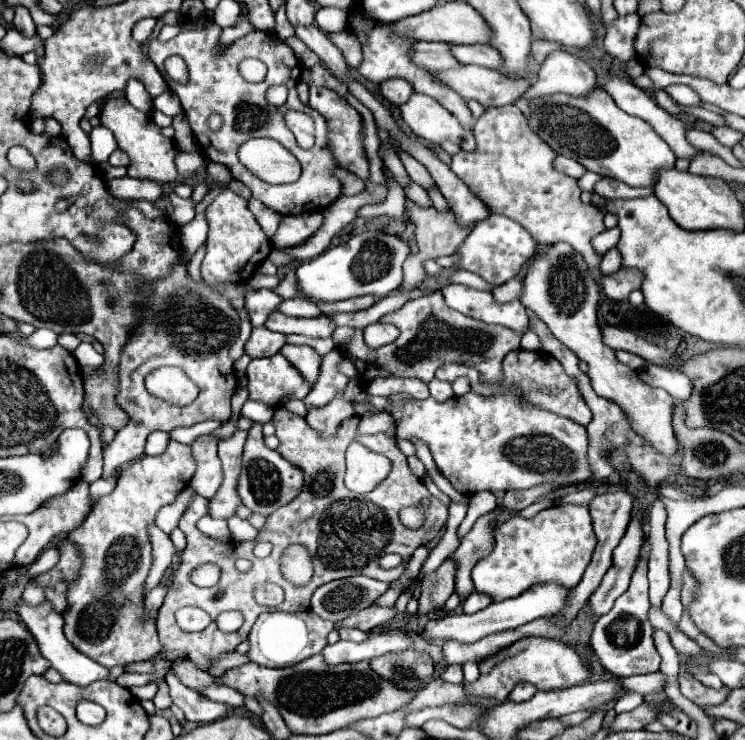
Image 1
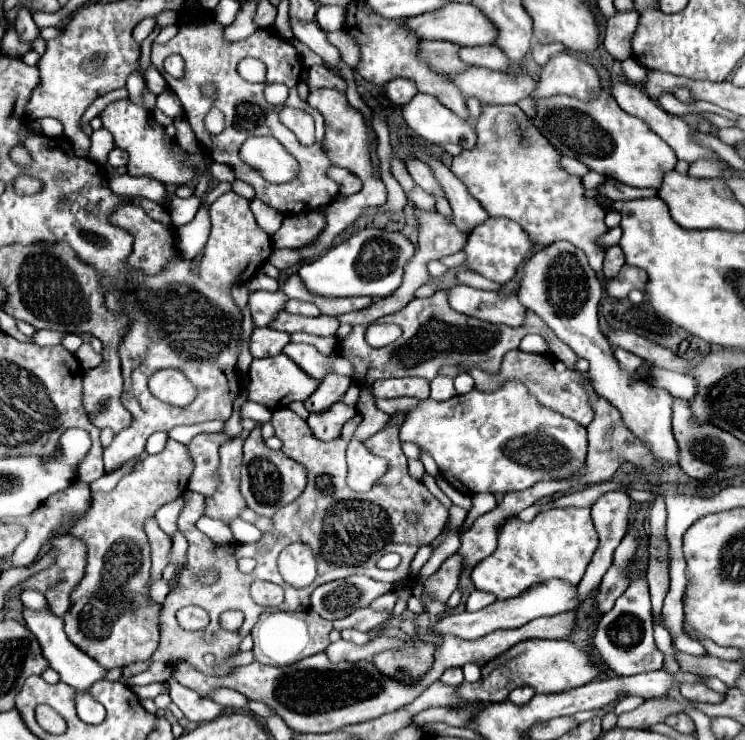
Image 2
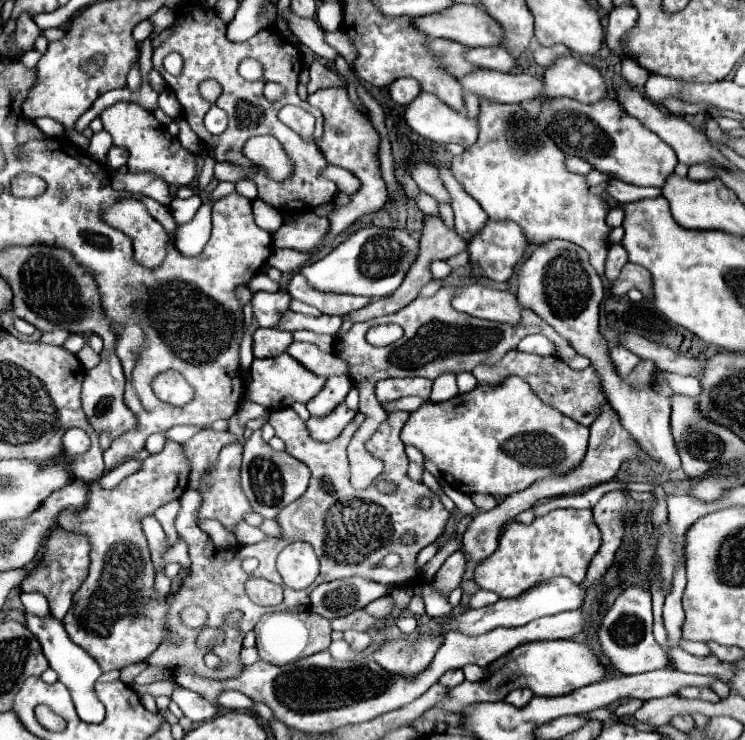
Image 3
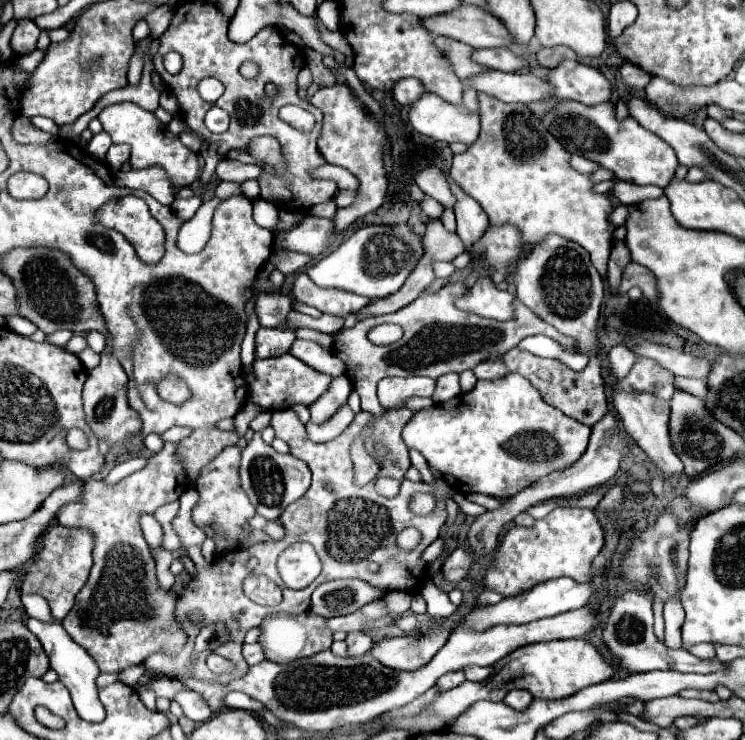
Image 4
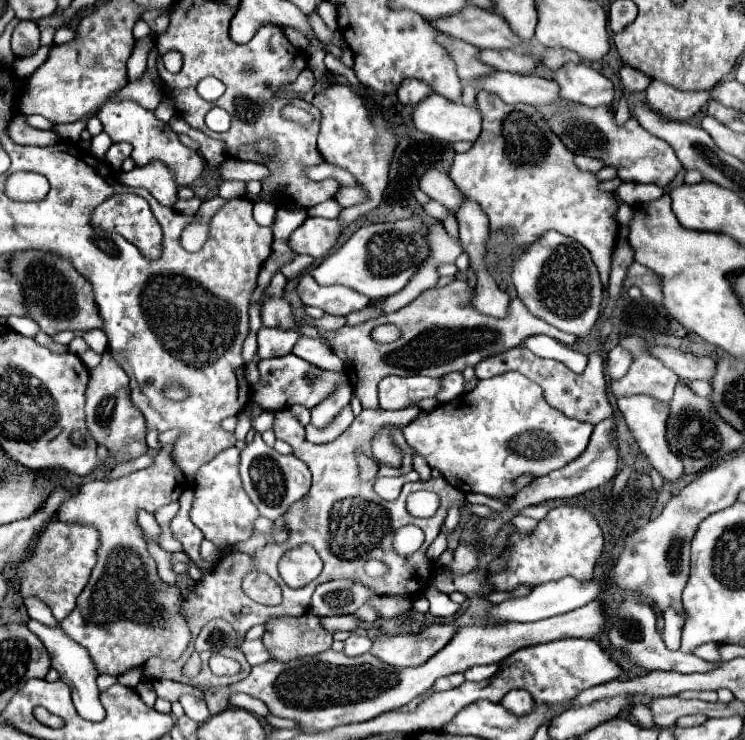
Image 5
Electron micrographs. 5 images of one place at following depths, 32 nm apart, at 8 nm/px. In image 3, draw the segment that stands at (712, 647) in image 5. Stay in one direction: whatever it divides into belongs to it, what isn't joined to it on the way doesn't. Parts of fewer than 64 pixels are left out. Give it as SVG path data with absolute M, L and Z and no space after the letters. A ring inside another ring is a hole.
M680 638L680 648L682 648L684 652L696 654L696 656L708 656L708 654L710 654L710 650L708 650L708 646L706 646L704 642L688 642L688 640L682 640L682 638Z

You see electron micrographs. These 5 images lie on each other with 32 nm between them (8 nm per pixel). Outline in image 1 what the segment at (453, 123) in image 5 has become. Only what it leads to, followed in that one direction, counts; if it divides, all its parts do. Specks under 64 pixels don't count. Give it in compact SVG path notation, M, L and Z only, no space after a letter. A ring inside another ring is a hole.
M412 94L408 102L400 104L400 116L410 126L410 130L430 142L440 144L444 140L450 140L458 144L466 152L476 150L476 140L472 136L472 130L466 130L458 124L458 120L442 108L434 98L424 94Z

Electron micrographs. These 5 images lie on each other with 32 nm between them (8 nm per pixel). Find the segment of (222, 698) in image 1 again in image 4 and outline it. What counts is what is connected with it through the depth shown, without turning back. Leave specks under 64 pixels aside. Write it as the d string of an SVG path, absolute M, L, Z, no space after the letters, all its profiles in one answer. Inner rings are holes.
M230 692L224 696L224 704L226 708L236 708L236 710L250 710L250 712L256 712L260 714L262 710L262 704L256 702L254 698L242 694L242 692Z

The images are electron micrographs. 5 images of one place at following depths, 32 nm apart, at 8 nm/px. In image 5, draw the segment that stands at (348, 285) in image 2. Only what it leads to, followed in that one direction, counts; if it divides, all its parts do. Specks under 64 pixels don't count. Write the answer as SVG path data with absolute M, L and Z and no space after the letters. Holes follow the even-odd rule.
M400 220L386 224L370 224L356 230L346 244L326 256L318 266L310 268L308 274L320 286L346 286L370 300L384 300L400 292L410 276L418 270L422 260L428 256L424 232L420 232L422 220Z

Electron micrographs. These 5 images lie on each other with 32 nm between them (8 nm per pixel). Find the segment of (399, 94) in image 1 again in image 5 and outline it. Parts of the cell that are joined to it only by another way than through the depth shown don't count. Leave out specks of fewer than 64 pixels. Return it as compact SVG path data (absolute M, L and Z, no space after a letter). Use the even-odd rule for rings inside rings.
M402 80L402 84L400 84L400 88L396 90L396 96L398 96L398 100L402 102L402 104L410 104L410 106L414 106L414 104L418 104L424 96L428 96L432 90L424 84L424 82L420 82L420 80Z

